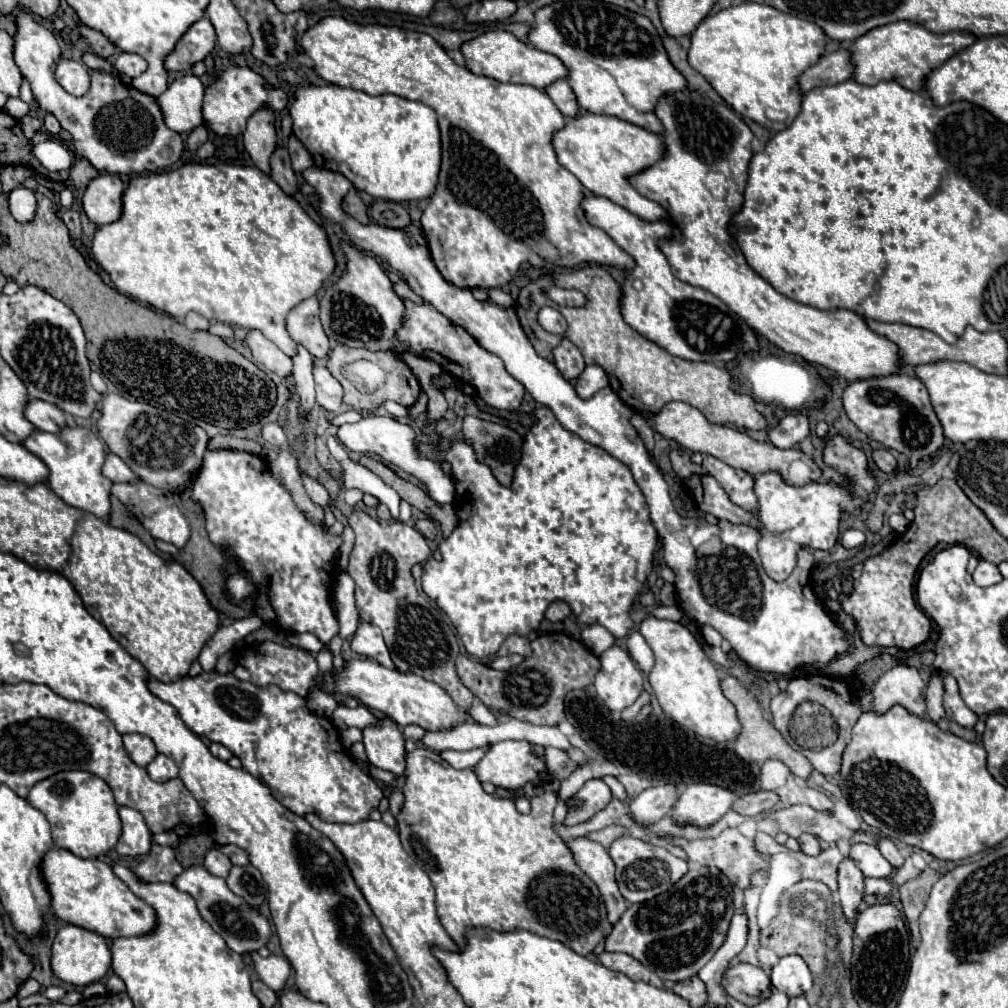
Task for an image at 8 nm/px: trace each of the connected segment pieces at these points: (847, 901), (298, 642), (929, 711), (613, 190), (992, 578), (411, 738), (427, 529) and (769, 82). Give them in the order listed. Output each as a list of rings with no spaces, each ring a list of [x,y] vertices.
[[[846,856],[838,866],[838,892],[840,892],[840,904],[846,914],[846,918],[854,918],[854,908],[862,902],[864,896],[864,874],[858,870],[854,860]]]
[[[292,634],[288,636],[288,642],[306,650],[306,652],[320,652],[322,648],[326,648],[326,644],[322,640],[318,640],[316,636],[310,636],[310,634]]]
[[[932,674],[930,684],[928,684],[928,692],[926,692],[926,716],[932,722],[940,722],[942,718],[946,718],[944,708],[942,708],[942,696],[944,696],[942,680],[938,674]]]
[[[582,112],[578,118],[568,118],[566,126],[560,132],[556,132],[554,148],[560,164],[566,170],[570,170],[592,194],[612,200],[614,204],[626,208],[628,212],[646,222],[668,218],[668,212],[658,202],[652,202],[638,194],[628,180],[630,176],[650,168],[652,164],[664,158],[666,146],[662,136],[648,132],[640,126],[634,126],[630,122],[618,120],[614,116]]]
[[[980,560],[978,562],[978,568],[972,574],[972,578],[974,578],[974,582],[978,586],[992,586],[992,584],[996,584],[996,582],[1002,580],[1002,574],[998,572],[998,566],[996,564],[986,562],[986,560]]]
[[[406,726],[406,728],[402,728],[402,732],[406,736],[406,751],[412,752],[416,748],[418,740],[422,738],[424,730],[420,726]]]
[[[430,518],[416,520],[416,528],[418,528],[428,540],[434,540],[434,536],[436,536],[436,524],[434,524]]]
[[[740,2],[698,24],[692,34],[688,62],[740,116],[764,128],[782,130],[764,116],[764,110],[770,106],[788,112],[786,126],[796,118],[802,104],[798,78],[820,60],[824,44],[826,34],[814,22],[800,20],[766,4]]]

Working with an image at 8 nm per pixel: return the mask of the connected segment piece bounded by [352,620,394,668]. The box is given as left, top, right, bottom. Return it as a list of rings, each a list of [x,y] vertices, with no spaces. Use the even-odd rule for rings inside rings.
[[[360,620],[358,632],[352,638],[352,650],[376,660],[378,664],[382,664],[386,668],[394,668],[394,662],[392,662],[390,652],[388,652],[386,644],[384,644],[382,632],[374,624],[368,624],[368,622]]]

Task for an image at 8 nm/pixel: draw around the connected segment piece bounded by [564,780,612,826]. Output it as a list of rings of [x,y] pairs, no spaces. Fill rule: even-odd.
[[[588,780],[584,784],[584,788],[576,794],[576,798],[580,798],[584,802],[584,806],[580,810],[576,810],[576,808],[568,810],[568,818],[564,820],[564,824],[568,824],[568,826],[582,824],[582,822],[590,820],[596,812],[606,808],[608,802],[612,800],[612,792],[602,780]]]

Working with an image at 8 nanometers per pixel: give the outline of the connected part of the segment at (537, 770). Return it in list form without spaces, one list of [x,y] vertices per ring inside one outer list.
[[[508,740],[490,744],[486,754],[474,766],[480,782],[492,782],[508,790],[522,788],[526,782],[544,778],[548,768],[542,760],[532,756],[528,742]]]

